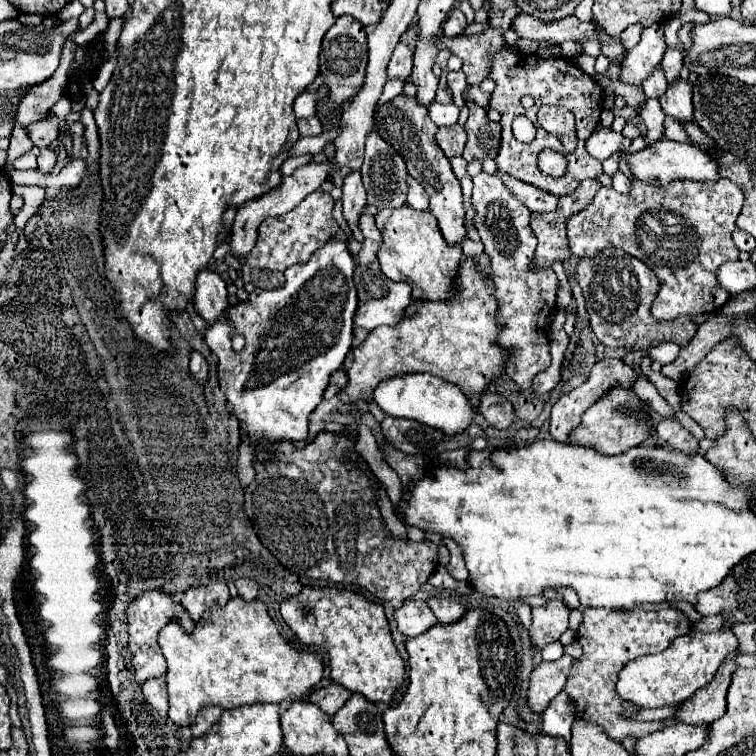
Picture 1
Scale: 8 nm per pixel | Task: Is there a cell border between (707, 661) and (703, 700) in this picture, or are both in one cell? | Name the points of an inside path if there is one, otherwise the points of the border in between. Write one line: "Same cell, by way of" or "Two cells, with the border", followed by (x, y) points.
Two cells, with the border (680, 705), (687, 698), (695, 694), (695, 692), (708, 686), (718, 674), (725, 658), (731, 652), (735, 652), (738, 649)

